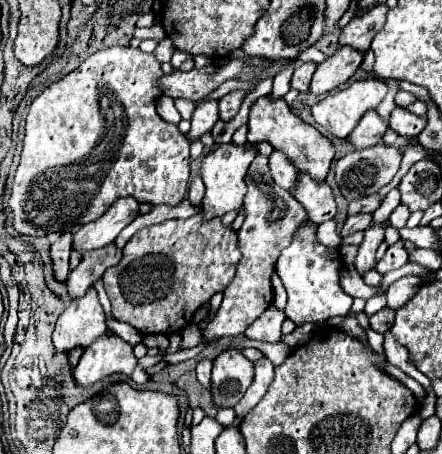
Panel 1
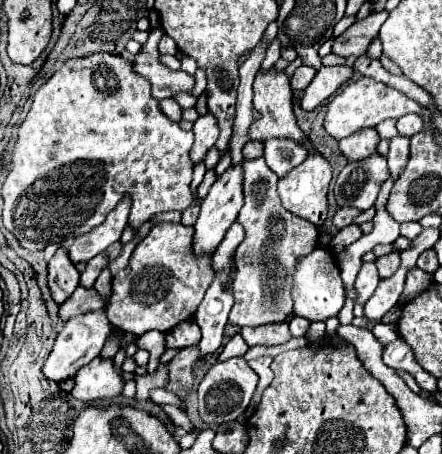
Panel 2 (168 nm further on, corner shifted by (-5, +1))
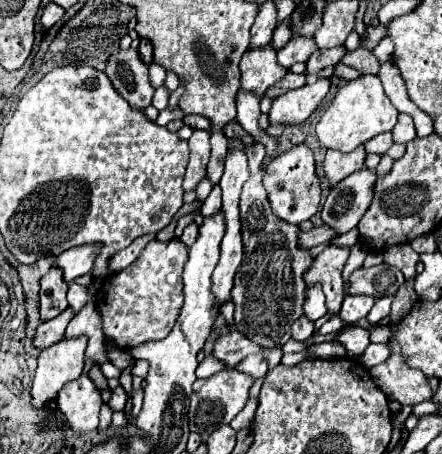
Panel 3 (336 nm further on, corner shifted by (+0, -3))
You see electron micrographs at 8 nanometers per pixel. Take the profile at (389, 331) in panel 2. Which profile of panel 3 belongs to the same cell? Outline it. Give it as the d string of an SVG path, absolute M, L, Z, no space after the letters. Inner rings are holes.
M351 326L351 328L341 330L341 334L337 336L337 340L347 348L347 352L349 352L351 358L363 354L365 348L371 344L371 340L369 340L369 330L359 328L359 326Z

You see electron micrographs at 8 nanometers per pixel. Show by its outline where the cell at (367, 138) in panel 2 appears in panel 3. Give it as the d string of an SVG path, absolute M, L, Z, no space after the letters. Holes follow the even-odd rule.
M359 146L355 148L353 152L339 152L339 150L327 150L327 156L325 156L325 174L327 174L327 180L329 184L337 184L339 180L343 180L345 176L357 172L363 168L365 164L365 146Z

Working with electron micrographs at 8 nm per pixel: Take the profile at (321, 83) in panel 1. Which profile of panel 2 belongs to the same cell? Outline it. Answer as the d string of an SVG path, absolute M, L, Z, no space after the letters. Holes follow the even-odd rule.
M322 66L318 70L318 74L314 76L314 80L310 82L310 86L302 92L302 100L300 100L302 110L314 110L316 106L320 106L344 82L350 80L352 72L354 70L350 66L332 66L332 68L330 66Z

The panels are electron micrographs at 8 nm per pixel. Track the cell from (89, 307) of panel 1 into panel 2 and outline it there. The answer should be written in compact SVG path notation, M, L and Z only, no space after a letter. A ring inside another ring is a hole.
M104 310L80 314L74 320L68 320L60 328L60 332L56 336L56 342L54 342L54 348L52 348L52 352L48 354L48 358L46 358L44 366L42 366L44 376L48 380L54 380L54 382L62 382L62 380L72 378L84 364L88 364L90 360L94 360L100 354L110 330L112 330L112 324L108 322Z

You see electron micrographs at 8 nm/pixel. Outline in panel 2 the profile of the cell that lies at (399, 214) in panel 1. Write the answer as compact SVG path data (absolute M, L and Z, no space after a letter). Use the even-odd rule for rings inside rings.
M392 252L392 254L386 254L386 256L378 258L376 268L378 268L380 278L390 278L400 268L400 254Z

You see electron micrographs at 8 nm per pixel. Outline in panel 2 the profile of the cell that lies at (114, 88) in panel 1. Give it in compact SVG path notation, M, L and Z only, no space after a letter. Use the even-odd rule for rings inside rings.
M106 52L72 58L38 88L28 116L18 128L12 168L2 184L4 226L16 236L22 248L34 252L46 248L50 242L64 244L100 226L126 194L132 202L128 218L132 230L138 230L160 212L182 212L194 202L190 192L194 164L188 156L192 142L192 132L184 132L162 114L158 100L150 94L150 84L132 70L130 62Z

